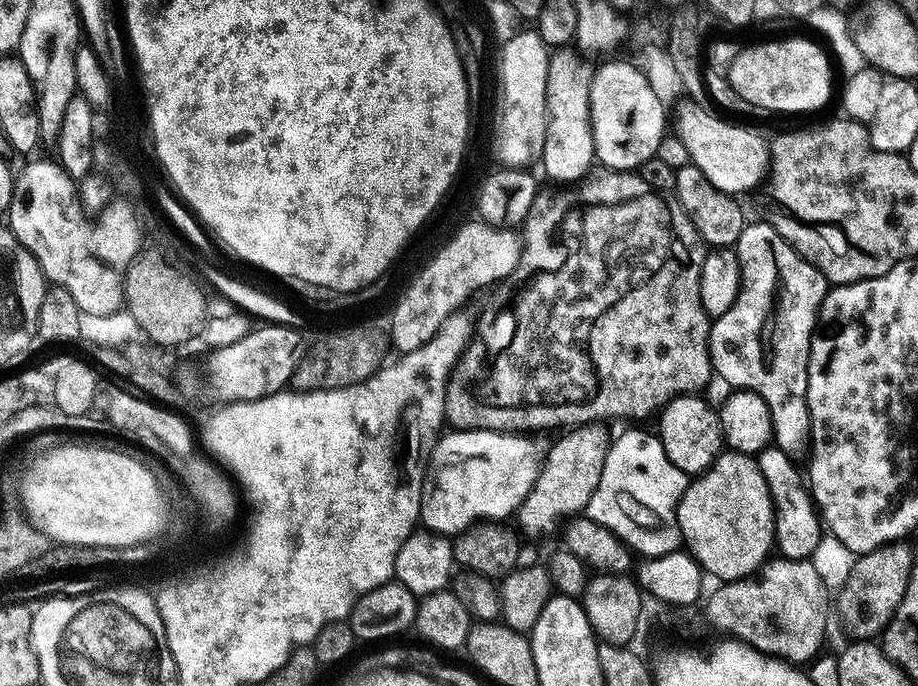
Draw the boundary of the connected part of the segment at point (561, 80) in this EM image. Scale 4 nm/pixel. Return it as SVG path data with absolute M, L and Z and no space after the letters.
M565 46L557 48L548 57L546 74L546 146L542 157L544 172L560 186L575 185L594 167L596 151L590 118L590 86L592 85L593 65L588 65L579 51Z

